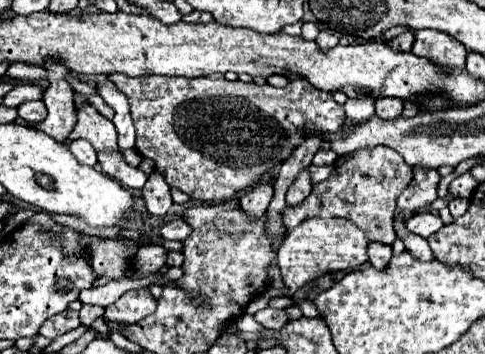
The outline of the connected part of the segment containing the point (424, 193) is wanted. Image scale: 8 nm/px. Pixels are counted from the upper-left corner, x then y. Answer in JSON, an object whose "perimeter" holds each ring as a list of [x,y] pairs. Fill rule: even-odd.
{"perimeter":[[[414,171],[414,179],[406,191],[398,197],[398,211],[404,217],[412,217],[422,213],[426,207],[430,207],[438,199],[438,181],[440,173],[434,171]]]}

